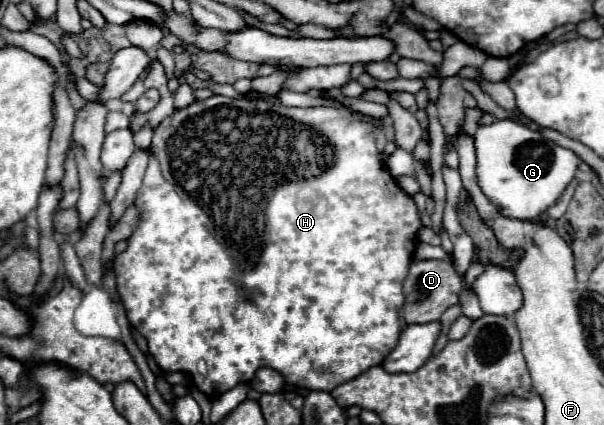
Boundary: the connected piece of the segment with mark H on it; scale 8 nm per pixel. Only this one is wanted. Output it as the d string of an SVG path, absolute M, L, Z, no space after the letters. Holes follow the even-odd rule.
M210 96L206 100L192 102L188 108L166 118L154 130L150 152L158 160L154 156L150 158L144 184L136 198L136 206L140 208L140 222L128 240L128 248L114 258L112 266L116 274L116 290L124 304L126 316L130 324L148 340L148 352L162 370L188 374L196 388L202 390L202 394L206 394L208 398L216 398L240 382L250 382L256 370L262 366L278 370L278 374L282 374L286 384L290 386L330 392L334 386L340 386L366 372L368 368L382 364L382 360L398 344L398 336L406 326L406 322L402 322L402 316L398 314L398 310L402 310L402 282L414 258L412 254L416 248L416 234L422 228L422 222L414 200L396 184L396 180L392 180L390 172L382 164L376 150L374 128L374 120L360 120L346 108L286 108L266 100L234 100L226 96ZM172 184L182 186L182 190L178 192L188 194L192 196L192 200L196 200L196 203L190 202L190 209L182 209L186 199L176 194ZM198 360L204 360L206 364L204 374L198 372Z

